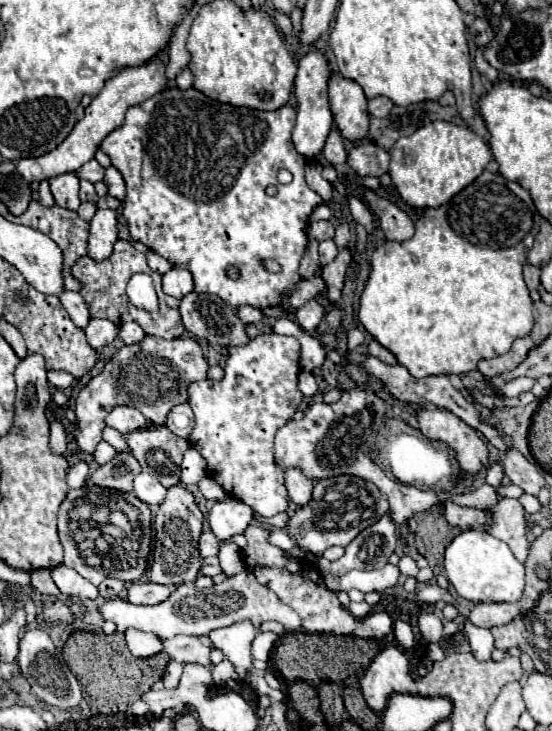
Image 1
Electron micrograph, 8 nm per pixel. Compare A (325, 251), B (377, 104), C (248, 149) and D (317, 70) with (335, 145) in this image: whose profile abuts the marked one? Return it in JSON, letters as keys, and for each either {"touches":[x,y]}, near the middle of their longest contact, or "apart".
{"A":"apart","B":"apart","C":"apart","D":{"touches":[326,139]}}

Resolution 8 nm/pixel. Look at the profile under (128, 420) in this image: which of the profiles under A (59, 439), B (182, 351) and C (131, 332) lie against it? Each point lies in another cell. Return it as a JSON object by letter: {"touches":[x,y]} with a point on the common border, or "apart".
{"A":"apart","B":{"touches":[135,409]},"C":"apart"}

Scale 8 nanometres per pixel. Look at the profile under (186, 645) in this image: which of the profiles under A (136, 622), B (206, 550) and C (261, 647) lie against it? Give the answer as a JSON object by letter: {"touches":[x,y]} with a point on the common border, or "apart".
{"A":{"touches":[181,634]},"B":"apart","C":"apart"}

